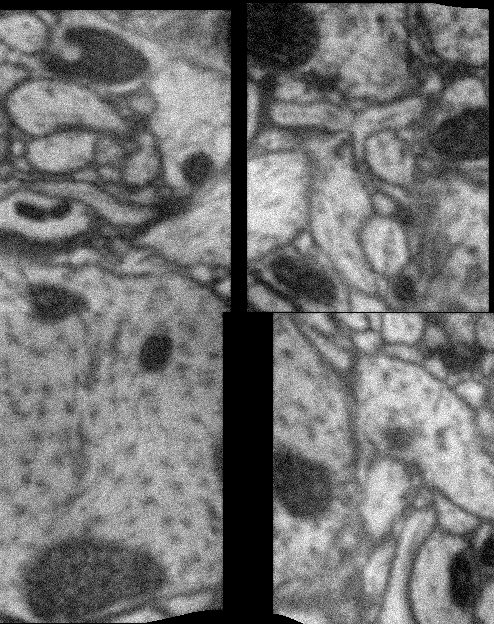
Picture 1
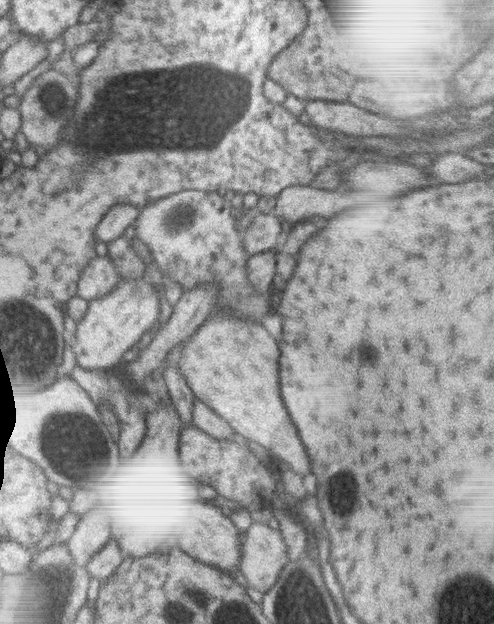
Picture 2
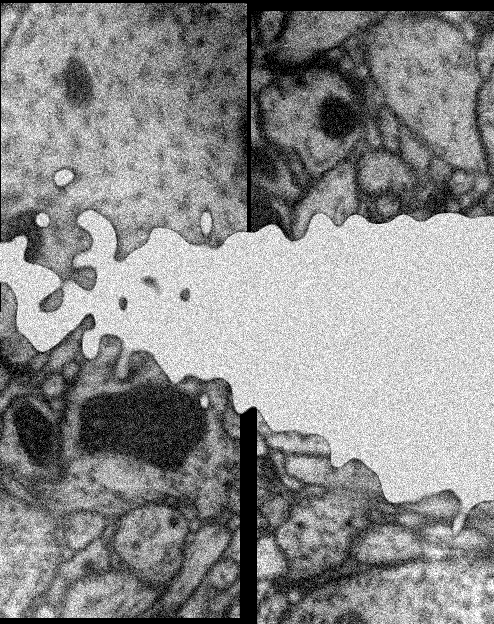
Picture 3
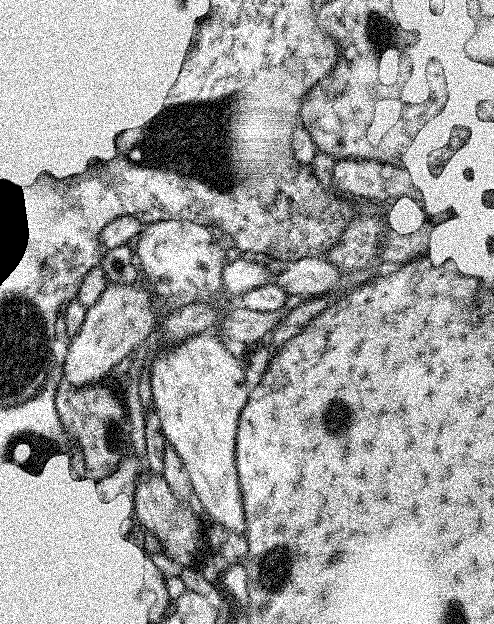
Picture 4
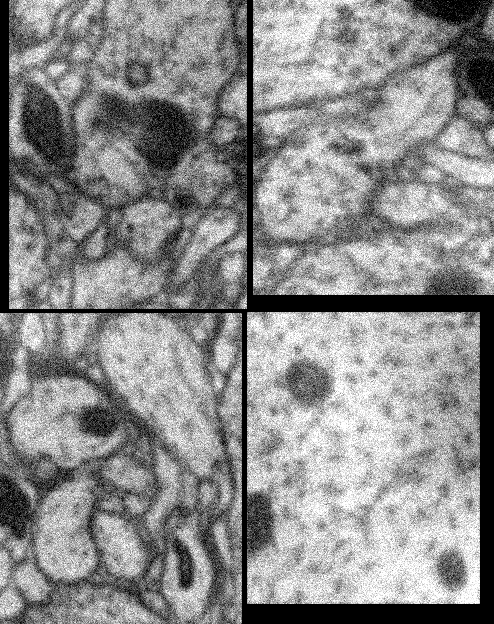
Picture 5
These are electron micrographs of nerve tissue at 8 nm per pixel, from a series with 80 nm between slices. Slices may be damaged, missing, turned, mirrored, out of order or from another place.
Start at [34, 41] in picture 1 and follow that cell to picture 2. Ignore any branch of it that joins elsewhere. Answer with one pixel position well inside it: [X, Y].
[94, 530]

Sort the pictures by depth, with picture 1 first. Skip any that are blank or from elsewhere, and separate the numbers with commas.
1, 5, 3, 4, 2

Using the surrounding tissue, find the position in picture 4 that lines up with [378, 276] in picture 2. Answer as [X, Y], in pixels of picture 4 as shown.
[370, 340]

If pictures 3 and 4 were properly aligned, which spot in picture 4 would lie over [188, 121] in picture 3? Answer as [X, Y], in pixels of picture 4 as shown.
[465, 450]

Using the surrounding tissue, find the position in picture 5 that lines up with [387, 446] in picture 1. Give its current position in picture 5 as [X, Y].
[373, 204]

